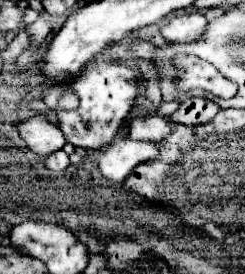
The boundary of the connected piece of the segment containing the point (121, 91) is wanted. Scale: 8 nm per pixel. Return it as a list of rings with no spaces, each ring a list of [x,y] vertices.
[[[90,63],[78,77],[74,77],[74,81],[70,81],[68,87],[72,87],[80,97],[80,107],[76,111],[58,109],[58,97],[62,95],[64,85],[46,87],[42,91],[42,101],[58,115],[58,127],[62,123],[62,133],[68,143],[84,149],[104,149],[136,101],[138,87],[134,71],[128,65],[118,63]]]

